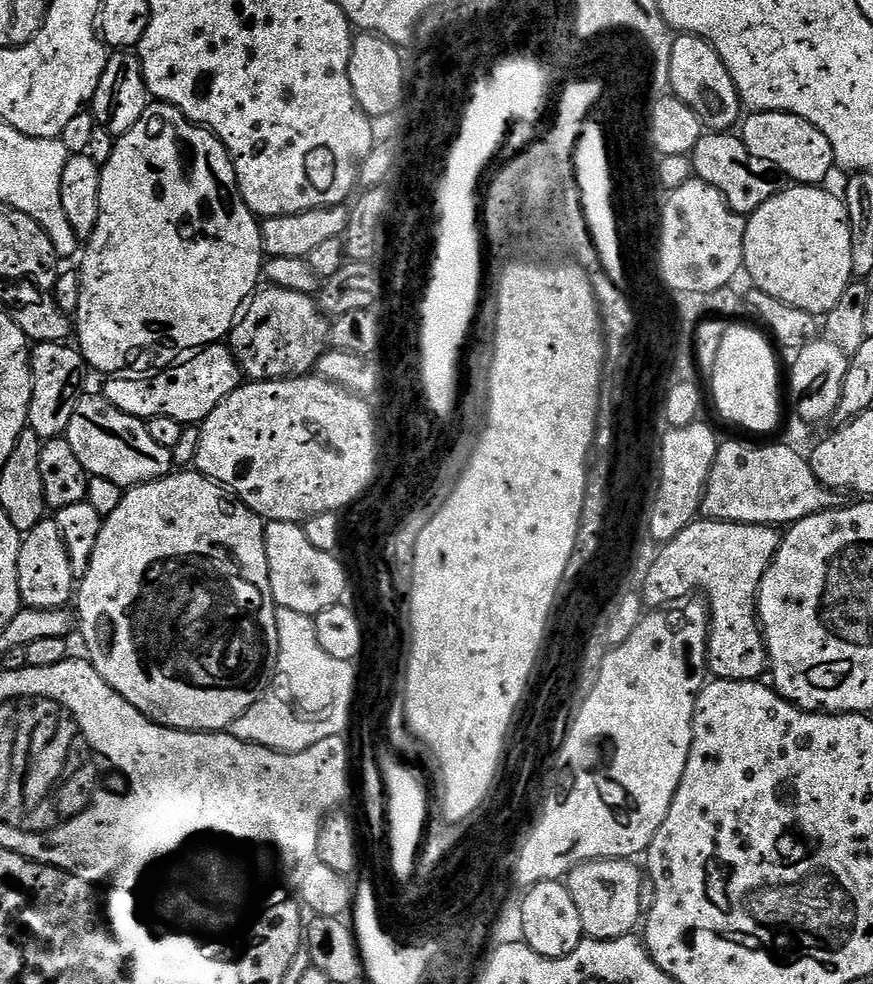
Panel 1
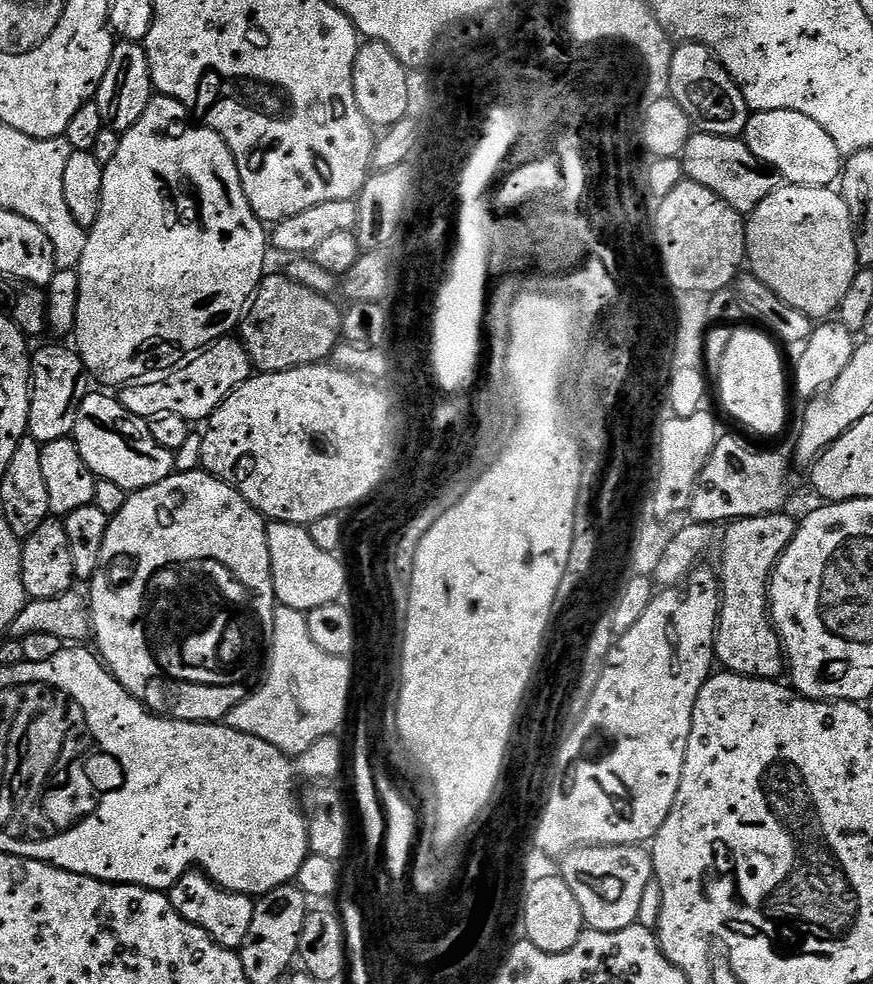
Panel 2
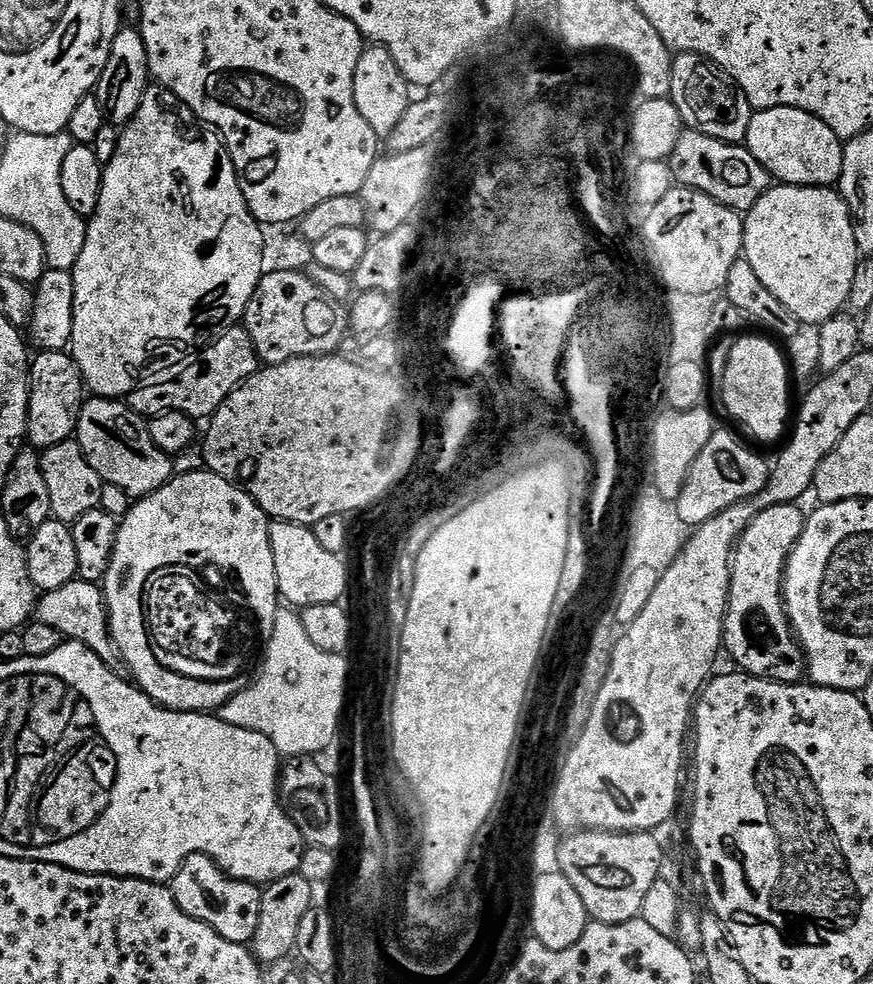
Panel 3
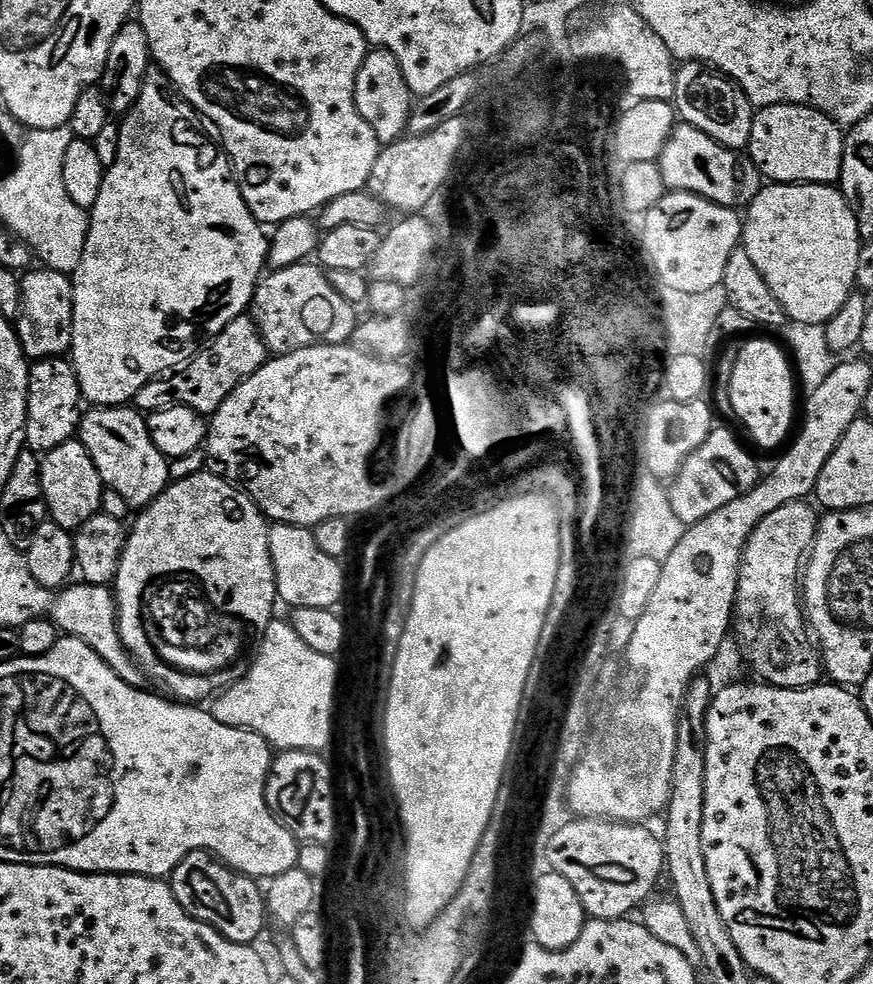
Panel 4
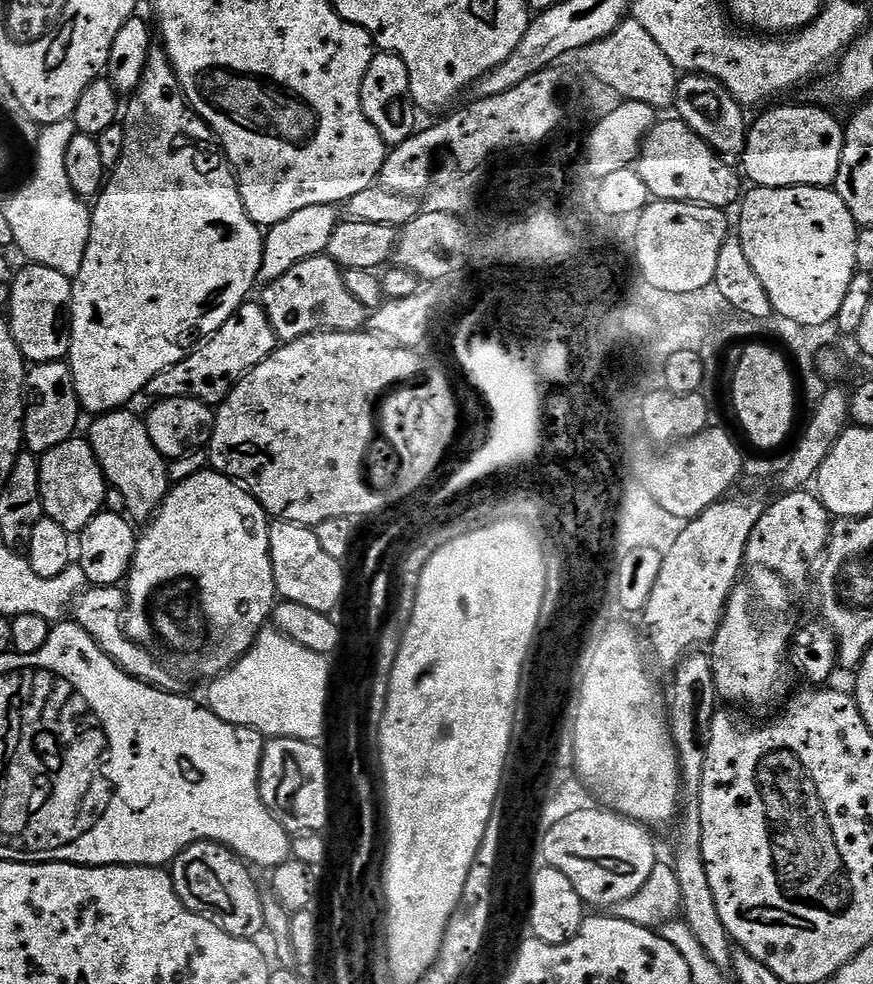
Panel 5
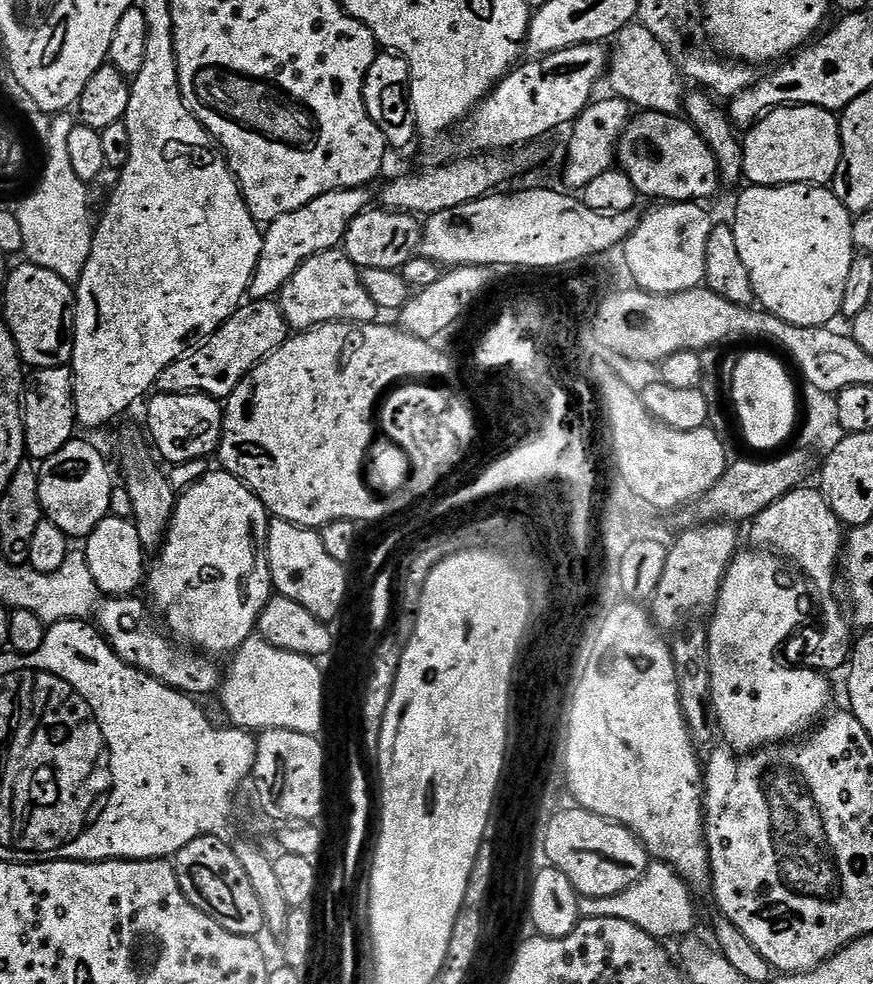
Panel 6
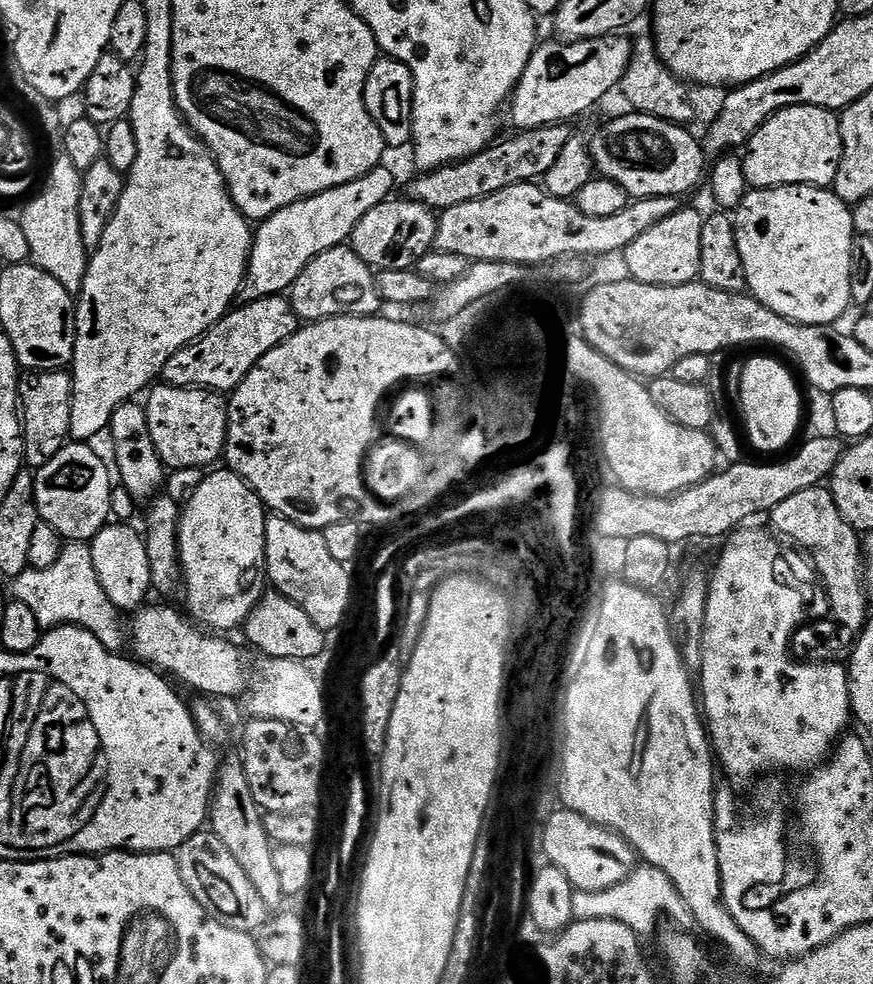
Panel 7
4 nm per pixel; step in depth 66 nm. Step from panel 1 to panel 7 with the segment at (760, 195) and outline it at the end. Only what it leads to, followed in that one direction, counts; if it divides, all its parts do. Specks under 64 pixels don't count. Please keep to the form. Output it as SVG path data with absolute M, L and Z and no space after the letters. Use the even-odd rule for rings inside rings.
M629 111L627 115L628 116L620 116L617 120L610 121L609 124L593 138L593 140L590 140L593 169L595 169L603 179L614 182L618 186L622 186L622 190L626 190L629 197L632 198L663 198L665 196L683 197L685 195L684 192L694 191L695 188L699 186L700 179L702 179L703 176L705 179L706 176L706 164L704 168L704 156L706 157L706 152L702 147L701 141L699 139L695 140L695 138L688 133L689 129L687 127L678 124L671 124L670 122L659 120L653 116L642 116L638 112Z

